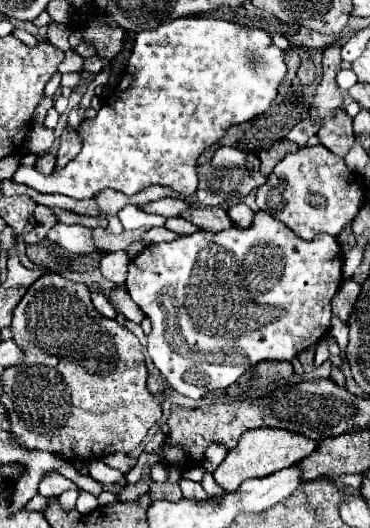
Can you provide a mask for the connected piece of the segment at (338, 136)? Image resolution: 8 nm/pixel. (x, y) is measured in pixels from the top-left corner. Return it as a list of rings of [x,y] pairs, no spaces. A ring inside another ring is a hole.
[[[332,44],[326,48],[324,56],[322,56],[322,80],[320,84],[316,86],[316,92],[312,96],[312,102],[310,102],[310,110],[308,110],[308,120],[312,122],[320,122],[320,130],[318,130],[318,138],[320,138],[320,144],[326,146],[330,152],[334,152],[336,156],[346,156],[348,150],[352,148],[354,144],[354,134],[352,134],[352,118],[346,114],[344,106],[342,106],[342,92],[336,84],[336,74],[340,72],[340,46]]]

